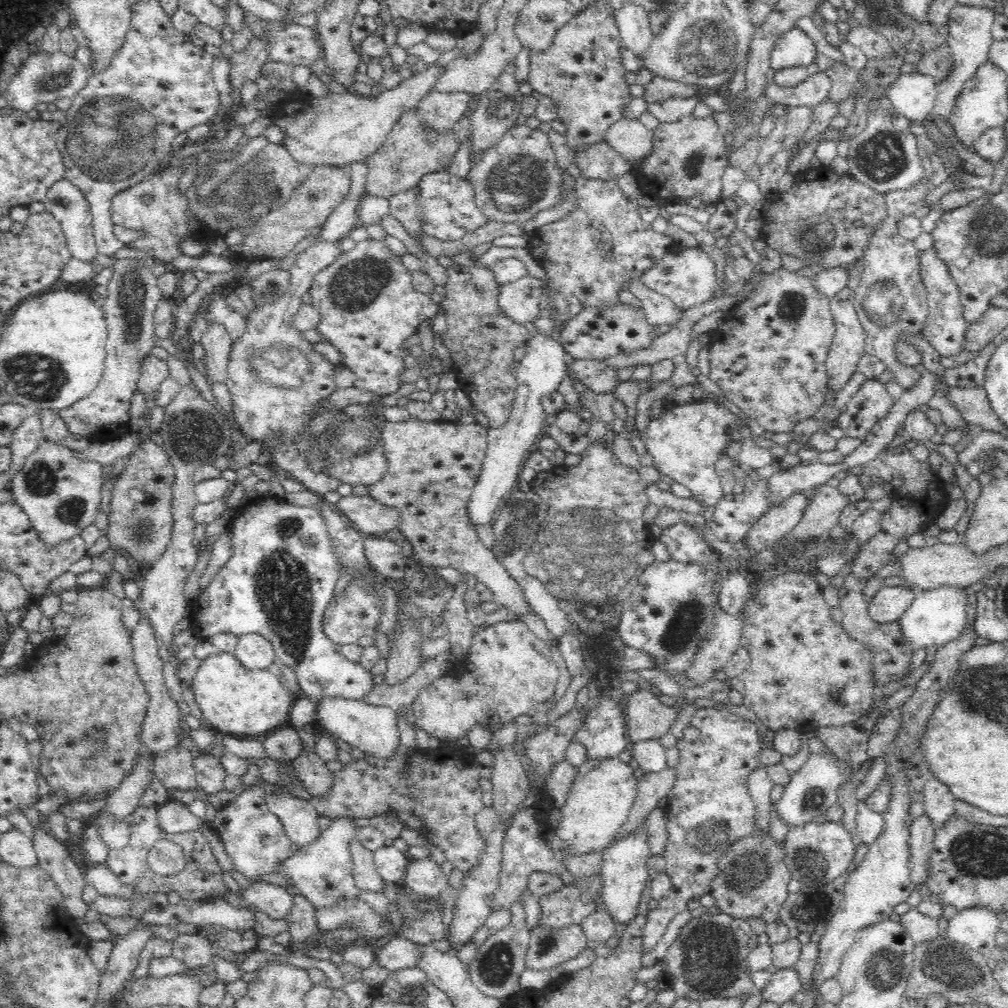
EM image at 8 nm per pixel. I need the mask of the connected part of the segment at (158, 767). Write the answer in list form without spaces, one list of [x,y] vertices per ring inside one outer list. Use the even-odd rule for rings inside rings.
[[[176,743],[167,748],[163,756],[157,754],[153,758],[151,769],[160,777],[167,790],[194,788],[197,785],[193,765],[196,755],[197,752],[188,750],[188,746]]]

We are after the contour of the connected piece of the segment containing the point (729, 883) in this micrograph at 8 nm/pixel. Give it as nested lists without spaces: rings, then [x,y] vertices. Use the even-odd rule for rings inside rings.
[[[757,828],[752,838],[738,840],[722,856],[722,877],[716,879],[711,893],[722,913],[746,920],[760,918],[766,923],[779,921],[779,910],[787,897],[787,884],[791,879],[782,848],[770,834],[763,836]]]

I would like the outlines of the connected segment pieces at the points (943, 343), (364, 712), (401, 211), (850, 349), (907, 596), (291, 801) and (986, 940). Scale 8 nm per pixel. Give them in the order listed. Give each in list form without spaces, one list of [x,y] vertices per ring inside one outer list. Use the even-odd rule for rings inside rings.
[[[934,245],[928,250],[923,250],[920,264],[930,307],[928,320],[922,330],[924,337],[930,341],[930,344],[940,353],[940,356],[957,354],[960,352],[960,345],[968,326],[962,316],[962,303],[959,299],[958,285],[952,278],[946,261],[942,259],[939,250]]]
[[[321,696],[315,704],[316,720],[325,734],[335,735],[352,747],[378,756],[390,755],[394,745],[398,743],[398,727],[396,727],[395,710],[390,706],[372,706],[358,699],[340,696]]]
[[[420,182],[412,188],[398,192],[389,198],[391,216],[399,220],[410,236],[422,241],[428,234],[424,231],[426,199]]]
[[[848,287],[842,289],[832,300],[829,300],[829,305],[835,322],[835,333],[823,368],[826,375],[826,393],[824,393],[826,405],[834,402],[836,396],[850,384],[852,374],[857,371],[856,366],[864,354],[863,348],[865,347],[865,332],[858,316],[858,310],[853,305],[853,291]]]
[[[883,586],[868,603],[868,613],[878,623],[899,622],[916,594],[917,591],[902,586]]]
[[[267,792],[266,802],[270,810],[281,820],[284,832],[298,849],[312,844],[321,835],[319,814],[305,799],[287,793]]]
[[[982,907],[966,908],[958,911],[948,920],[948,926],[943,935],[950,940],[966,945],[969,949],[976,951],[978,955],[989,957],[990,952],[997,948],[994,936],[999,930],[1000,919],[1000,916]]]

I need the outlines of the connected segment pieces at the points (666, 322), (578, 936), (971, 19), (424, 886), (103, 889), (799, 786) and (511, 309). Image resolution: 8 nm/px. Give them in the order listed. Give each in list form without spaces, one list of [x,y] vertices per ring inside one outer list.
[[[637,279],[632,280],[630,290],[642,301],[644,318],[652,328],[676,326],[682,320],[683,308],[674,304],[671,298],[652,292],[649,288],[642,286]]]
[[[539,923],[530,930],[524,965],[528,970],[546,972],[574,960],[588,942],[580,925],[550,927]]]
[[[958,3],[949,14],[949,38],[946,42],[952,47],[954,64],[950,74],[942,81],[938,82],[938,97],[935,106],[930,112],[930,119],[935,119],[936,115],[942,118],[950,116],[954,102],[958,98],[958,93],[970,80],[985,62],[989,61],[989,50],[993,43],[992,23],[995,13],[984,7],[972,6]]]
[[[431,857],[415,858],[408,864],[401,884],[412,889],[418,898],[437,896],[449,886],[449,876]]]
[[[105,862],[83,865],[83,881],[96,889],[97,894],[120,895],[129,899],[134,892],[123,887]]]
[[[812,754],[785,785],[782,796],[772,803],[772,810],[782,826],[788,830],[800,828],[804,824],[816,820],[817,816],[825,815],[826,810],[837,801],[838,785],[845,779],[844,771],[848,766],[841,761],[833,762],[827,756]]]
[[[526,275],[509,283],[499,284],[497,301],[507,317],[530,326],[538,318],[539,302],[544,293],[540,280]]]

